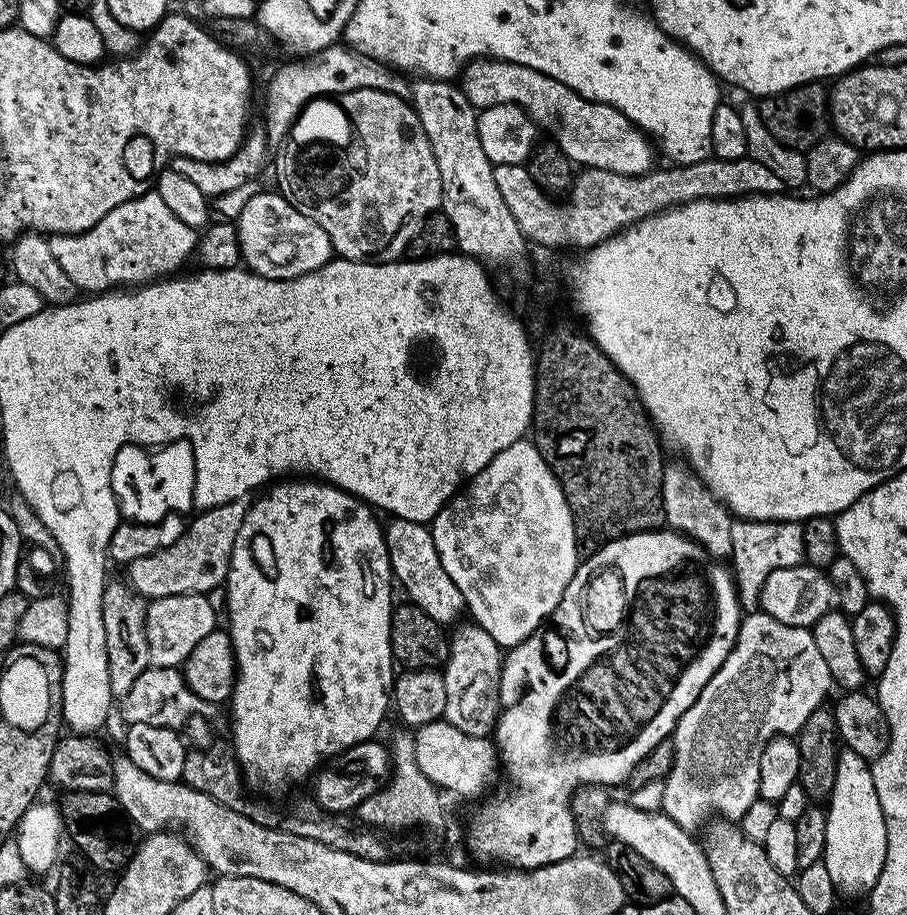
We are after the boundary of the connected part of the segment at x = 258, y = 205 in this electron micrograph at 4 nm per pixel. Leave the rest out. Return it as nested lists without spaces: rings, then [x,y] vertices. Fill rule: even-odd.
[[[276,192],[252,194],[245,202],[245,209],[234,223],[240,243],[240,259],[246,265],[247,271],[256,272],[259,276],[265,276],[271,280],[298,278],[302,274],[318,270],[323,264],[333,259],[332,243],[326,230],[322,230],[318,222],[314,222],[306,213],[301,212],[287,195],[280,193],[279,196]]]

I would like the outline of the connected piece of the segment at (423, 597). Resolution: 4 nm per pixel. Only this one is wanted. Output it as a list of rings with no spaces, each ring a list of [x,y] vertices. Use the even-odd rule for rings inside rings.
[[[397,518],[387,522],[389,524],[384,528],[384,541],[388,547],[388,561],[392,563],[393,577],[398,584],[400,580],[401,586],[408,591],[407,599],[440,624],[455,625],[461,619],[460,612],[465,611],[464,599],[458,586],[454,586],[450,574],[446,574],[442,566],[442,558],[438,556],[438,546],[434,544],[431,527]]]

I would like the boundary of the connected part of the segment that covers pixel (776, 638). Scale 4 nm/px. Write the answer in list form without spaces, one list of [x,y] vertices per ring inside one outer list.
[[[752,610],[753,612],[743,617],[740,621],[740,629],[736,635],[736,645],[730,650],[730,654],[726,658],[726,662],[722,662],[722,666],[714,674],[714,678],[710,678],[710,682],[700,692],[700,697],[690,706],[690,710],[686,710],[686,714],[676,723],[674,733],[674,741],[676,740],[676,757],[672,760],[672,769],[669,770],[668,776],[664,780],[665,792],[662,812],[668,816],[680,828],[689,830],[695,829],[695,824],[700,820],[700,796],[704,800],[713,800],[718,807],[724,808],[723,815],[728,818],[739,818],[746,814],[746,810],[750,810],[750,806],[760,796],[760,763],[762,762],[762,750],[766,746],[768,740],[772,740],[775,736],[792,736],[799,733],[800,728],[806,722],[806,718],[814,711],[815,708],[821,707],[825,703],[824,699],[828,696],[828,691],[834,688],[832,671],[830,666],[826,664],[826,658],[822,658],[818,645],[815,644],[811,631],[807,628],[799,628],[798,626],[786,626],[782,622],[778,622],[774,618],[770,618],[765,612]]]

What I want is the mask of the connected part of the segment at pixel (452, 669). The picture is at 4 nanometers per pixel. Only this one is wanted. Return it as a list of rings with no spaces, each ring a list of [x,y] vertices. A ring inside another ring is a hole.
[[[461,623],[455,629],[457,632],[451,633],[448,641],[448,658],[442,665],[446,682],[446,710],[443,719],[448,720],[455,728],[467,732],[469,736],[479,736],[487,733],[487,728],[488,731],[490,728],[489,721],[487,724],[480,719],[487,714],[488,707],[494,704],[500,690],[502,649],[479,624],[467,623]]]

